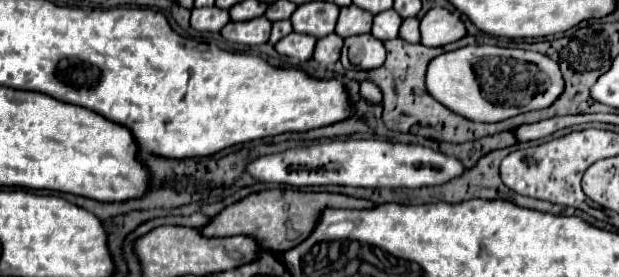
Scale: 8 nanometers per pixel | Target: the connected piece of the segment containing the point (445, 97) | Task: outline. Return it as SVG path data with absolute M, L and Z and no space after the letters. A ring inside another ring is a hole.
M473 45L435 57L427 65L425 85L429 95L453 113L471 121L495 123L551 105L561 95L563 81L559 65L541 53Z

